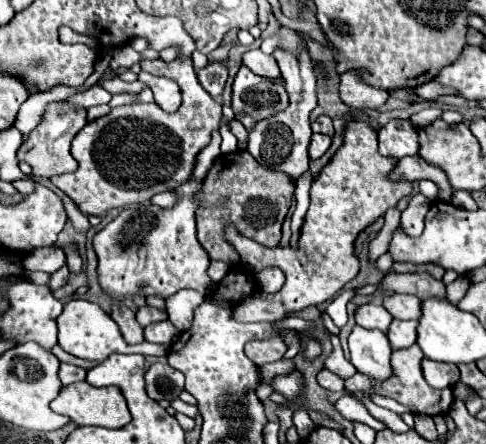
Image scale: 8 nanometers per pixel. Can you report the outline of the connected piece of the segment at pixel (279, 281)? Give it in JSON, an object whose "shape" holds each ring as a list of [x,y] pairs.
{"shape":[[[265,268],[265,270],[255,274],[255,282],[257,282],[259,290],[275,294],[275,292],[279,292],[283,288],[285,274],[279,268]]]}

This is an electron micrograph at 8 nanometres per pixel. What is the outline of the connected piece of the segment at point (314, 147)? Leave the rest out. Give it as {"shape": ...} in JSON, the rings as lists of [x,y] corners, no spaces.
{"shape":[[[313,134],[311,144],[309,144],[309,156],[311,156],[311,160],[321,158],[329,150],[329,146],[331,146],[331,138],[329,136],[325,136],[325,134]]]}

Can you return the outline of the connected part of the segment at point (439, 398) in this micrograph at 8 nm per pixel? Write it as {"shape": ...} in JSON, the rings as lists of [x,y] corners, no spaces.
{"shape":[[[413,344],[413,346],[407,348],[407,350],[395,350],[393,356],[391,356],[393,376],[391,376],[389,380],[385,380],[383,384],[375,384],[375,382],[371,382],[367,376],[363,376],[363,374],[357,372],[355,376],[351,376],[351,378],[345,380],[345,390],[349,390],[349,392],[365,390],[365,392],[371,394],[371,390],[375,388],[379,394],[389,396],[389,398],[397,400],[399,404],[407,406],[413,414],[427,414],[427,416],[447,414],[449,408],[451,408],[451,404],[453,404],[453,394],[451,394],[451,390],[433,390],[433,388],[425,382],[425,378],[423,378],[423,374],[421,374],[421,360],[423,360],[423,352],[421,352],[421,348],[419,348],[417,344]]]}

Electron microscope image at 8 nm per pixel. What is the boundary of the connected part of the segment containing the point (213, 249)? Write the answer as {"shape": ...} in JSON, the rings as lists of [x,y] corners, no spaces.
{"shape":[[[237,150],[231,154],[221,154],[203,180],[197,208],[197,238],[209,252],[209,258],[225,264],[237,264],[239,260],[235,248],[223,238],[225,222],[233,222],[243,236],[267,248],[277,248],[281,240],[281,224],[289,212],[293,192],[295,182],[287,174],[263,168],[249,152]]]}

